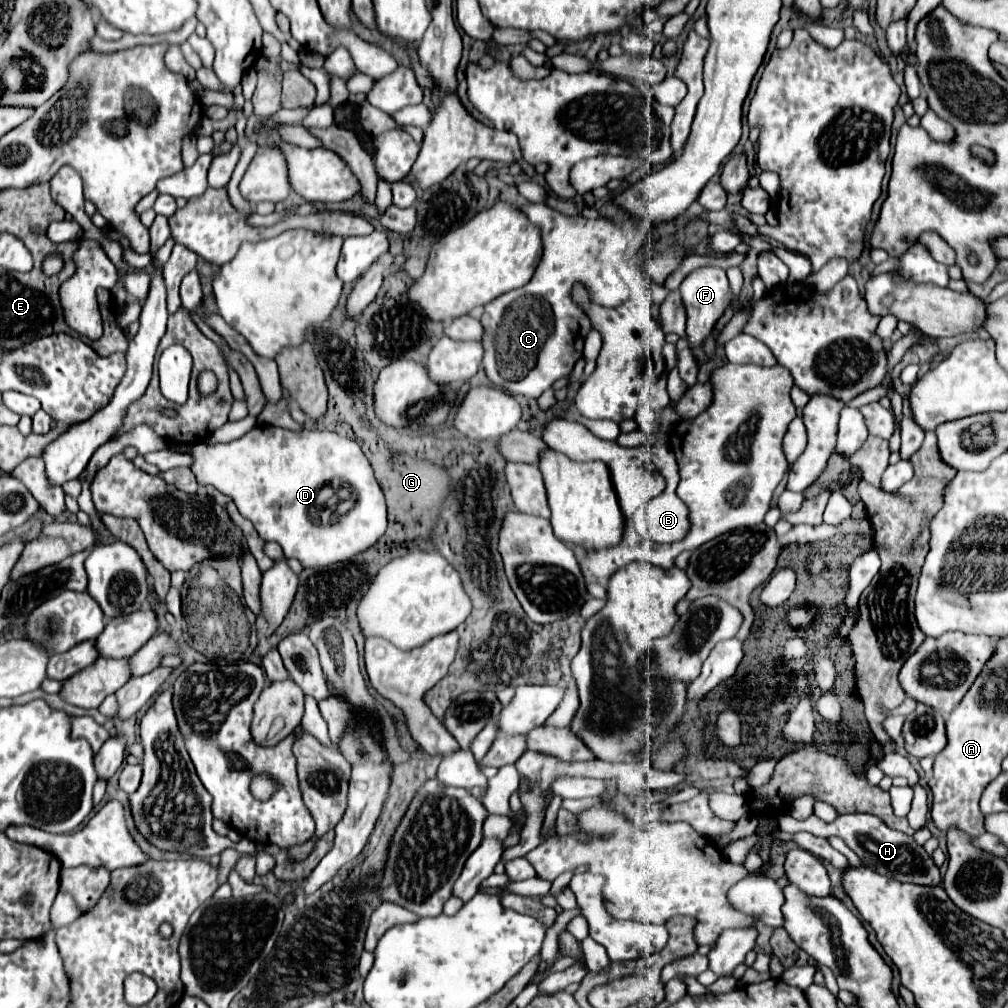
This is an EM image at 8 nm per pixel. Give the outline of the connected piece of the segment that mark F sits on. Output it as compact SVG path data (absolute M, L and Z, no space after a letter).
M699 267L699 269L691 271L683 279L679 289L681 289L683 303L687 307L687 339L679 339L677 349L682 350L685 347L693 349L693 347L701 345L703 339L707 339L711 335L715 321L723 315L723 311L727 309L727 305L731 303L733 297L729 291L729 281L727 281L725 269L719 269L719 267Z

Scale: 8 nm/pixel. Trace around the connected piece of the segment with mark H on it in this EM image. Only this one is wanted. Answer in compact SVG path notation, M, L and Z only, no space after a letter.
M849 813L849 815L839 815L833 823L823 823L821 819L817 819L815 815L811 815L805 821L797 821L791 815L781 815L777 819L777 827L783 833L799 833L799 831L809 831L817 837L841 837L859 857L867 867L873 867L877 873L893 877L901 883L915 883L915 885L941 885L941 875L939 869L935 867L933 859L925 853L923 847L917 847L917 843L913 843L913 837L901 833L901 831L893 831L889 829L881 819L877 819L875 815L867 815L867 813Z

